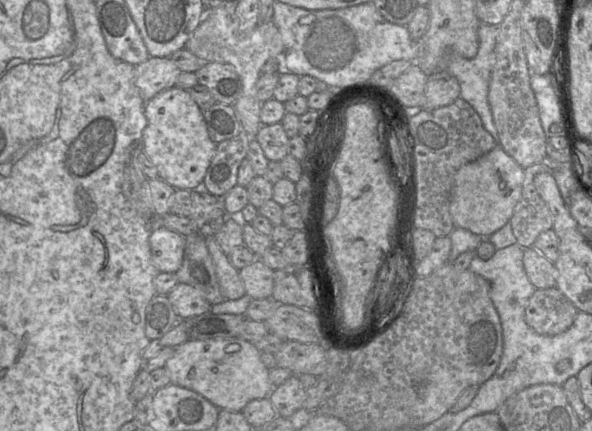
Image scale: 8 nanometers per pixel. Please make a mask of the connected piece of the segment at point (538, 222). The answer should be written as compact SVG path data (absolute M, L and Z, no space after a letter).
M548 159L524 169L521 198L509 221L517 244L523 249L533 247L538 235L553 227L551 212L534 186L534 177L540 172L552 173L554 168Z

